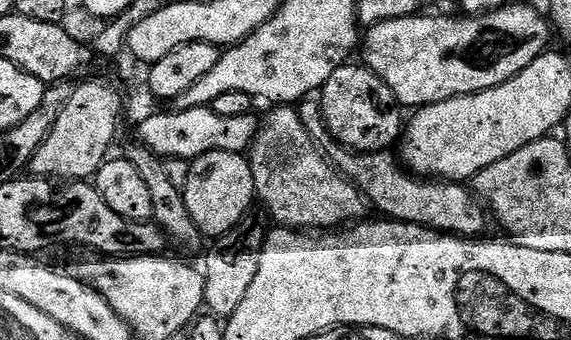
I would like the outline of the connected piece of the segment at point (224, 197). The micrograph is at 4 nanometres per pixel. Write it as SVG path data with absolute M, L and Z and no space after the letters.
M207 152L189 162L187 184L183 187L187 212L206 239L216 240L231 232L250 213L255 203L255 180L245 154Z

